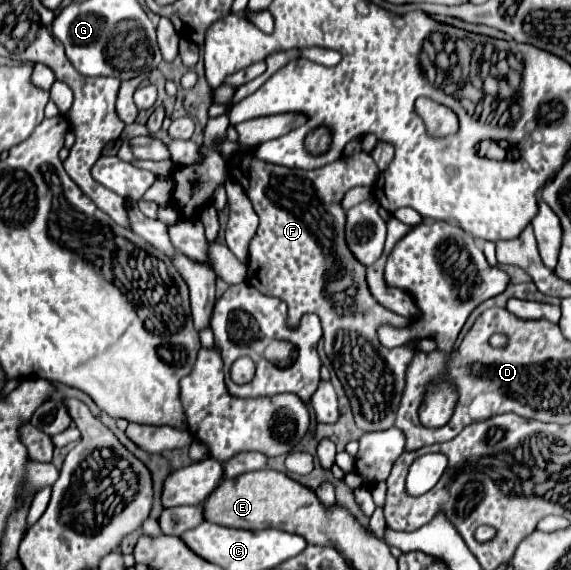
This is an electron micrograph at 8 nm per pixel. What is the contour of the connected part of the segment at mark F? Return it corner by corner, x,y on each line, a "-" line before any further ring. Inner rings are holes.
237,152
237,154
233,154
233,156
229,158
229,162
227,162
227,172
231,174
231,178
233,178
235,182
239,182
239,184
243,186
245,194
251,198
253,208
255,208
255,212
257,212
257,216
259,216
259,228
257,228
257,234
255,234
255,238
251,240
251,246
249,246
249,262
247,262
249,272
247,272
247,282
249,282
253,288
257,288
259,292
265,292
265,294
269,294
269,296
275,296
275,298
281,298
281,300
287,302
287,324
289,324
289,326
295,326
295,324
299,322
299,318
304,314
309,314
309,312
317,314
317,316
321,318
321,324
323,324
325,354
329,356
329,360
331,360
331,364
333,364
333,368
335,368
335,372
337,372
337,378
341,380
341,384
343,384
343,388
345,388
345,394
347,394
347,398
349,398
349,404
351,404
351,410
353,410
353,416
355,416
355,422
357,422
359,430
363,430
363,432
377,432
377,430
389,430
389,428
393,428
393,424
395,424
395,414
397,414
397,408
399,408
403,390
405,390
407,368
409,368
409,362
413,360
413,356
417,354
417,342
419,342
419,338
409,340
409,342
405,342
403,346
391,348
391,350
379,344
379,338
377,338
379,326
389,324
389,326
405,328
405,326
411,326
413,320
403,318
403,316
387,310
387,308
381,306
381,304
373,298
373,294
369,292
367,280
365,280
367,268
353,256
353,252
351,252
349,246
347,246
347,240
345,240
345,210
341,208
341,200
343,200
343,196
345,196
347,190
355,188
355,186
373,186
373,184
377,182
377,178
379,178
379,168
377,168
377,164
373,162
373,158
371,158
367,152
359,152
359,154
351,156
351,158
339,158
339,160
327,164
327,166
323,166
323,168
297,170
297,168
285,168
285,166
275,166
275,164
259,162
251,152

